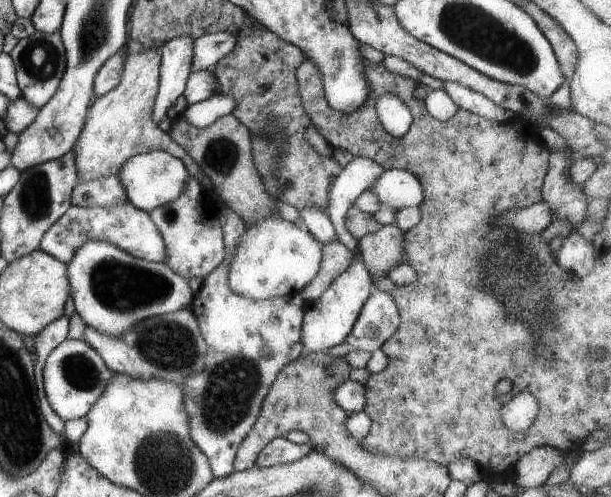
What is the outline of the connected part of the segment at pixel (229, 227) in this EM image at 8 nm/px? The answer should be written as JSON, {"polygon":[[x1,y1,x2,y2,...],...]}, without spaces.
{"polygon":[[215,197,216,212,222,228,225,258,222,263,209,272,203,279,203,286,195,292,189,301,189,309,195,317,197,326,207,344,205,368,185,378,183,382,183,408,189,418,189,438,199,447,208,460,213,478,225,478,233,472,234,458,249,429,257,420,263,399,273,384,277,373,291,360,300,356,305,348,300,340,300,328,304,315,305,302,301,294,293,296,277,296,265,300,251,300,247,296,239,296,231,292,227,286,227,266,231,264,233,248,237,238,243,236,246,227,243,220,229,210,218,197]]}

